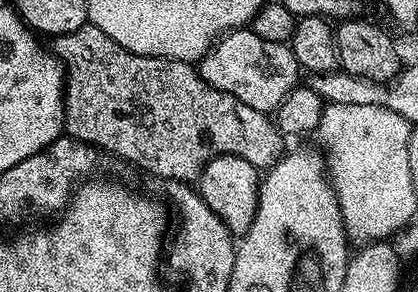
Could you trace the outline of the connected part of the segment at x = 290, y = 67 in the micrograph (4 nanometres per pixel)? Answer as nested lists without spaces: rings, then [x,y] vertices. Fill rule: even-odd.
[[[251,27],[231,30],[217,40],[207,55],[201,57],[198,68],[202,79],[210,83],[218,91],[226,91],[226,95],[234,95],[234,99],[242,99],[254,111],[272,115],[290,95],[290,91],[301,84],[302,70],[298,59],[294,59],[294,51],[288,43],[270,43],[270,39],[261,39],[254,35]]]

